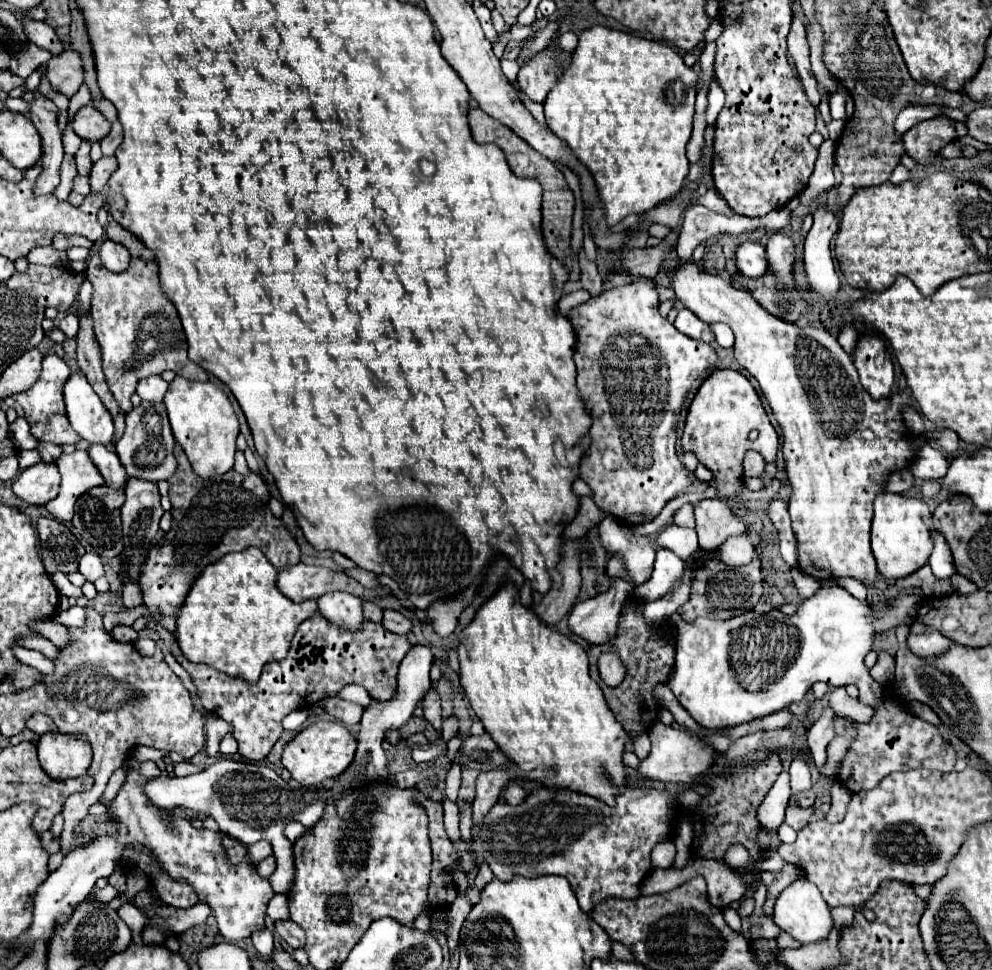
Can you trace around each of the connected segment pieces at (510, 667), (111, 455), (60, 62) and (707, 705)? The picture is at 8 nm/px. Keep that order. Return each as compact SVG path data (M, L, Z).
M508 583L478 609L474 621L462 631L458 657L460 683L470 699L470 705L510 763L510 767L478 775L474 823L482 821L488 811L488 803L496 803L500 799L500 789L510 779L530 779L544 787L570 789L596 797L606 805L616 805L614 795L620 795L622 787L626 787L626 765L622 755L628 735L608 709L602 689L588 675L588 655L578 643L560 635L556 629L542 625L530 609L520 605L518 591Z
M92 445L88 449L88 453L90 453L94 465L98 467L98 471L102 473L106 485L112 489L124 489L128 475L126 475L126 469L122 467L122 463L118 461L116 451L112 451L104 445Z
M64 49L62 53L54 55L48 61L46 77L56 91L64 93L66 97L72 97L84 81L82 73L84 73L84 69L82 69L80 53L74 49Z
M822 581L820 589L798 607L796 615L784 615L778 611L764 615L746 613L730 621L696 619L692 625L688 625L677 612L673 613L670 620L676 625L676 663L668 687L682 707L692 715L692 719L706 729L726 729L730 725L748 723L756 717L780 711L790 703L800 701L816 681L824 681L834 687L856 685L859 689L858 699L868 707L878 707L884 701L884 687L870 677L864 657L872 651L874 637L878 633L898 625L910 625L916 619L922 597L924 595L900 591L886 609L874 611L866 601L858 601L838 583Z

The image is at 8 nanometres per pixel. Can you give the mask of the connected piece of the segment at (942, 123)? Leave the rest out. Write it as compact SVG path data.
M936 117L930 121L922 121L910 131L904 133L904 147L906 153L918 165L932 165L938 163L938 153L958 139L954 121L948 117Z

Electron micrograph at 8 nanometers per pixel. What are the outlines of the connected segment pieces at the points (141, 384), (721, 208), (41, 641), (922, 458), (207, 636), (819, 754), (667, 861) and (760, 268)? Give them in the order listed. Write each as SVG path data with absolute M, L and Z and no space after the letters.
M160 375L144 377L138 381L138 387L136 387L136 393L144 401L162 401L166 391L168 391L168 383Z
M708 189L708 193L704 195L704 197L698 197L694 203L700 203L700 205L704 205L704 207L710 207L712 211L718 211L718 213L728 213L730 215L730 207L728 207L728 203L714 191L714 189Z
M24 635L22 639L16 641L20 647L24 649L34 649L34 651L40 651L42 655L46 655L48 659L54 659L58 655L58 647L54 643L50 643L48 639L44 637L38 637L38 635Z
M924 445L918 451L918 459L910 467L910 473L916 479L942 479L946 475L948 461L940 449L934 449L930 445Z
M258 547L228 553L208 565L192 583L182 607L176 611L176 637L192 663L206 663L230 677L256 683L266 663L284 659L302 621L314 615L316 601L294 603L276 587L276 569Z
M826 707L820 719L808 731L808 745L818 769L822 769L826 763L826 747L834 737L834 719L836 719L836 713L832 711L832 707Z
M672 841L658 843L652 849L652 867L654 869L668 869L668 867L672 867L674 855L676 855L676 847L674 847Z
M746 241L736 249L736 267L746 277L760 277L766 273L766 257L764 247L760 243Z

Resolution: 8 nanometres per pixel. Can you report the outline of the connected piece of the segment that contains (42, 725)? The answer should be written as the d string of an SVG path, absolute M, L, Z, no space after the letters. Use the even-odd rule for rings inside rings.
M34 713L34 715L28 719L26 727L28 727L30 731L34 731L36 735L44 735L44 733L48 733L48 731L56 731L54 721L52 721L50 717L42 715L42 713Z

